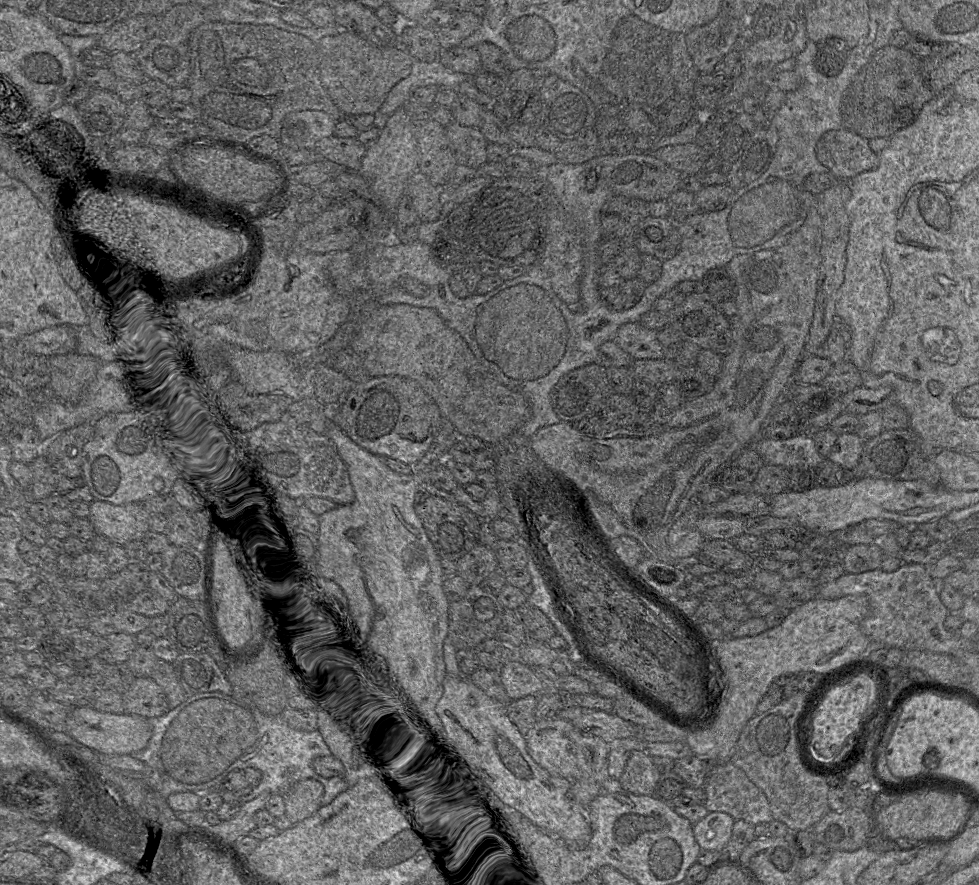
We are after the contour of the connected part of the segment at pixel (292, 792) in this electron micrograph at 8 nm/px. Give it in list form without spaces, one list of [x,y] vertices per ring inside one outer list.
[[[315,779],[295,783],[285,795],[286,816],[293,824],[313,816],[322,806],[325,788]]]

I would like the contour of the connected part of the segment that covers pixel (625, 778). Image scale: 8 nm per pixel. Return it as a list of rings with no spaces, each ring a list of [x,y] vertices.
[[[644,750],[633,751],[619,778],[620,788],[634,795],[652,795],[660,773],[652,757]]]

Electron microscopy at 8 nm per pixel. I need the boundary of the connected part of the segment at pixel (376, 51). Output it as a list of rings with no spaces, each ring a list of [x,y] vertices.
[[[350,31],[323,37],[317,48],[322,86],[344,115],[377,113],[391,88],[410,74],[414,61],[401,45],[377,47]]]

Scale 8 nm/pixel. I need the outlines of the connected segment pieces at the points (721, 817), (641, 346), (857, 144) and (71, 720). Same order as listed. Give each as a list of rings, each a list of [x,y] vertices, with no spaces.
[[[709,812],[703,819],[693,824],[696,842],[703,850],[721,852],[732,838],[734,819],[723,812]]]
[[[640,322],[622,324],[614,340],[633,360],[664,358],[657,330],[648,329]]]
[[[845,128],[827,131],[816,144],[816,157],[837,179],[851,180],[879,165],[879,156],[868,142]]]
[[[78,706],[71,709],[67,719],[67,731],[76,741],[99,755],[134,755],[144,750],[151,737],[149,719],[129,713],[108,713],[91,706]]]

